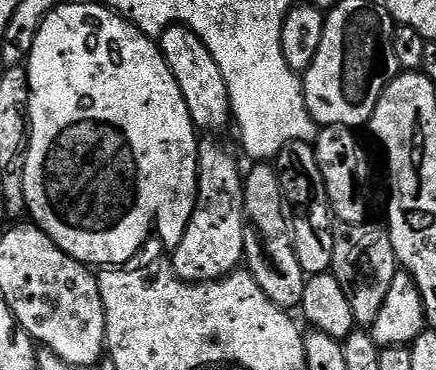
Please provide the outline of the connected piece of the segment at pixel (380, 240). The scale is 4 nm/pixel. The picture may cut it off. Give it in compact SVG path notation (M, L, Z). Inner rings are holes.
M383 225L344 226L335 231L332 240L332 269L330 271L342 284L342 292L346 292L346 300L350 300L350 312L354 314L357 327L370 328L374 320L378 320L378 312L382 308L382 300L386 300L386 292L390 292L390 284L398 273L396 253L390 244L390 236Z

